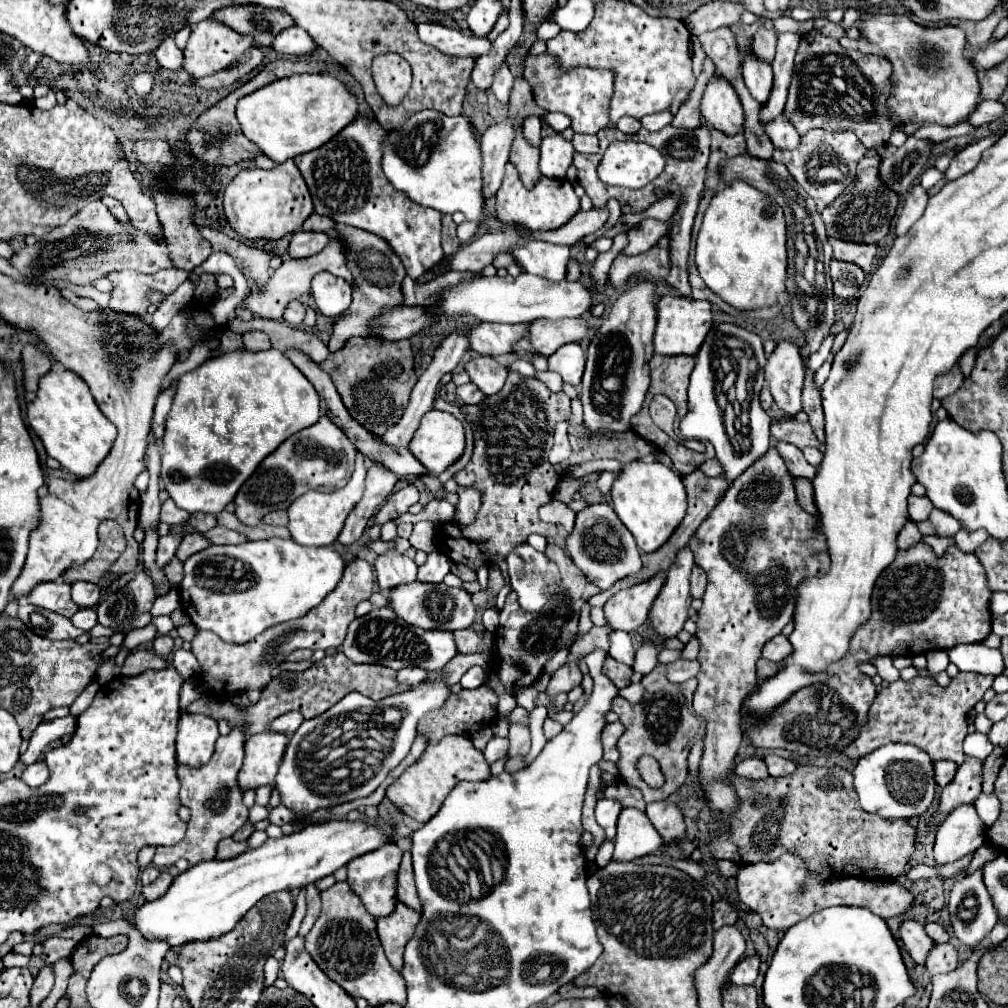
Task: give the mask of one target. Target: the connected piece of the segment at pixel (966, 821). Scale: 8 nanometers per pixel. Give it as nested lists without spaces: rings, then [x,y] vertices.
[[[959,806],[955,808],[939,826],[937,826],[937,840],[933,848],[933,856],[937,864],[949,864],[965,854],[973,854],[981,844],[985,844],[985,824],[979,820],[975,806]]]

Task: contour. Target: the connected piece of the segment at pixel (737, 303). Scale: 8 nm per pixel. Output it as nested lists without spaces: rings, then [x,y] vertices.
[[[731,182],[711,198],[705,210],[695,262],[705,284],[731,306],[753,310],[775,304],[777,296],[785,292],[787,276],[783,210],[747,182]]]

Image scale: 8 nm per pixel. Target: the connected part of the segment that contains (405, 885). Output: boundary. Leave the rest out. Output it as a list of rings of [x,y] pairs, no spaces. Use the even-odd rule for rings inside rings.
[[[403,852],[403,860],[399,866],[399,874],[397,874],[397,898],[415,908],[417,912],[421,912],[421,900],[417,896],[415,890],[415,882],[413,882],[413,868],[411,868],[411,852]]]

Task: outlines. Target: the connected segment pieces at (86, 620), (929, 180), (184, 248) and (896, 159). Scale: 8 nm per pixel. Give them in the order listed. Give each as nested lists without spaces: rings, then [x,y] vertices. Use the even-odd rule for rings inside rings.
[[[81,608],[81,610],[71,618],[71,622],[73,622],[77,628],[81,628],[83,632],[89,632],[89,630],[97,624],[97,614],[95,614],[93,608]]]
[[[929,168],[929,170],[921,176],[921,182],[919,182],[919,184],[921,184],[925,190],[929,190],[929,188],[935,186],[941,178],[943,178],[943,172],[939,172],[937,168]]]
[[[153,192],[153,200],[157,204],[157,216],[159,216],[159,222],[163,224],[165,238],[169,242],[169,256],[171,256],[173,264],[177,268],[187,270],[187,272],[195,270],[199,264],[203,264],[209,258],[209,254],[213,250],[211,250],[211,244],[197,232],[195,224],[191,222],[191,212],[193,212],[191,198],[189,196],[169,196],[169,194]]]
[[[909,136],[907,142],[901,148],[897,148],[893,156],[881,160],[879,180],[889,190],[895,190],[895,194],[901,196],[919,178],[927,158],[929,158],[929,142]]]

